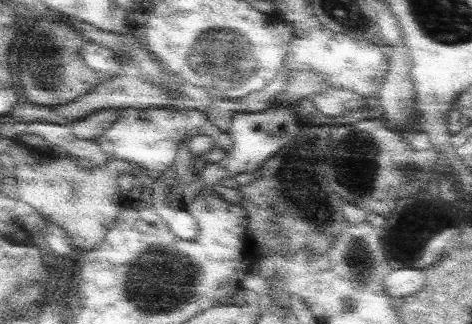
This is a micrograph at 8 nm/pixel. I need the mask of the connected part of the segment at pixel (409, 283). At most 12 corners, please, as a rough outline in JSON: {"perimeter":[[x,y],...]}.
{"perimeter":[[424,269],[392,270],[385,292],[401,301],[423,289]]}

